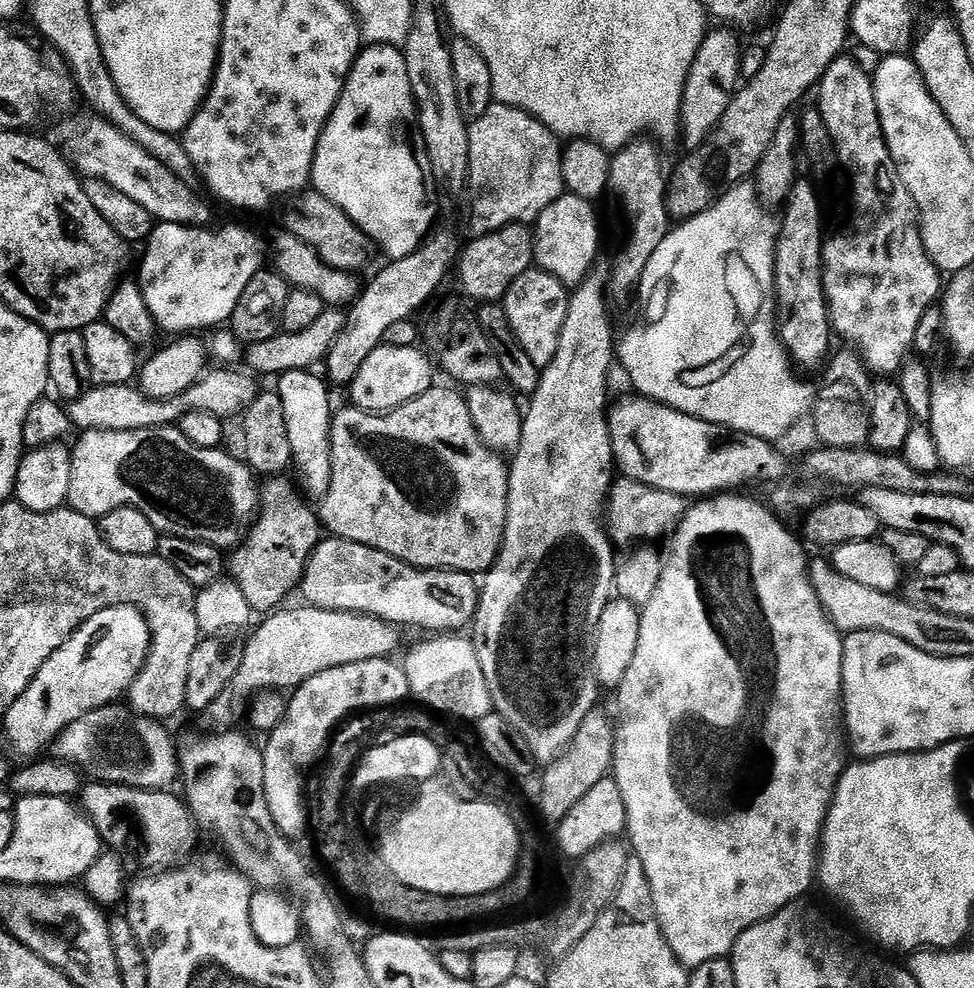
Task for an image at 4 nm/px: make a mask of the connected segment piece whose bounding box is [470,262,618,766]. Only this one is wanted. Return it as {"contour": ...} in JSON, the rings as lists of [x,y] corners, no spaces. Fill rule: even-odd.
{"contour":[[[597,263],[588,277],[575,288],[571,289],[566,310],[566,322],[562,326],[562,338],[558,338],[558,354],[554,354],[554,362],[540,373],[538,390],[527,401],[526,411],[523,413],[524,425],[520,445],[511,457],[508,475],[508,513],[504,527],[504,542],[500,546],[500,554],[496,563],[488,569],[479,589],[480,605],[476,607],[476,618],[470,625],[470,639],[474,650],[478,654],[478,666],[482,666],[482,674],[486,678],[486,686],[490,690],[490,698],[495,715],[502,717],[508,723],[509,729],[528,747],[528,752],[540,763],[547,766],[558,759],[561,752],[567,748],[568,743],[578,734],[578,726],[582,726],[582,718],[590,714],[597,707],[596,673],[593,672],[590,660],[590,645],[596,635],[596,627],[602,618],[602,610],[613,599],[616,582],[616,569],[618,567],[617,553],[607,533],[602,529],[602,509],[608,499],[608,493],[614,483],[614,461],[612,458],[612,443],[608,429],[608,413],[610,399],[608,400],[608,371],[614,368],[614,336],[612,340],[612,320],[608,317],[608,292],[610,293],[610,268],[607,263]]]}

